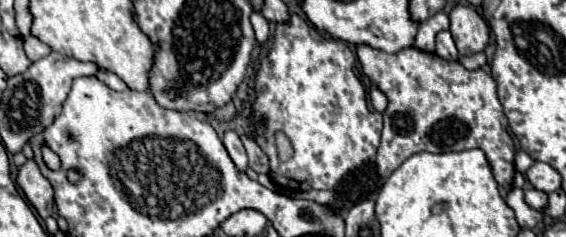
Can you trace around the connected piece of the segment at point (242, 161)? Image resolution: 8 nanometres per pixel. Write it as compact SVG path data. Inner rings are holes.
M233 130L225 132L223 144L225 144L225 148L227 148L227 152L229 152L233 164L237 166L237 170L245 172L245 170L249 168L249 166L247 166L247 154L245 154L245 146L243 146L241 138L237 136L237 132L233 132Z

